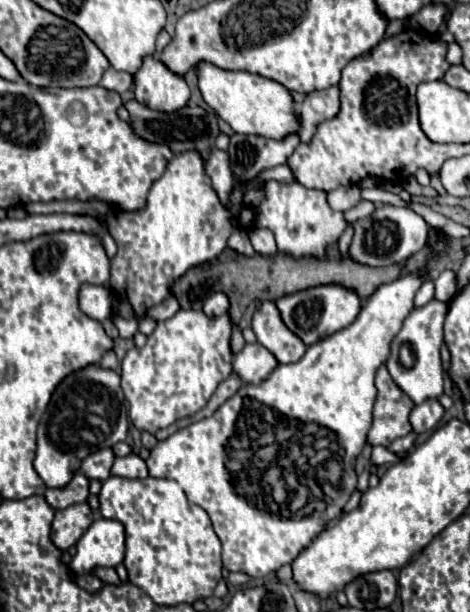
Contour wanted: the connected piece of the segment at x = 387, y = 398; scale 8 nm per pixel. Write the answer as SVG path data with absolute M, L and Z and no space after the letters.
M385 366L377 370L377 390L379 394L373 408L373 426L367 442L373 446L389 446L395 438L411 432L409 412L415 404L409 396L405 396L405 392L401 392L401 388L397 388Z

